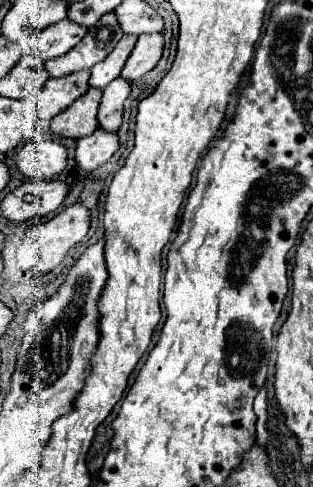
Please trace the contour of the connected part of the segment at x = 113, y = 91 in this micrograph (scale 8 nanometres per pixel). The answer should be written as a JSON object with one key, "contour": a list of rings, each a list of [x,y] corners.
{"contour":[[[117,77],[109,87],[105,87],[99,107],[99,127],[103,127],[105,131],[117,131],[121,127],[123,103],[129,93],[131,81],[125,81],[123,77]]]}

